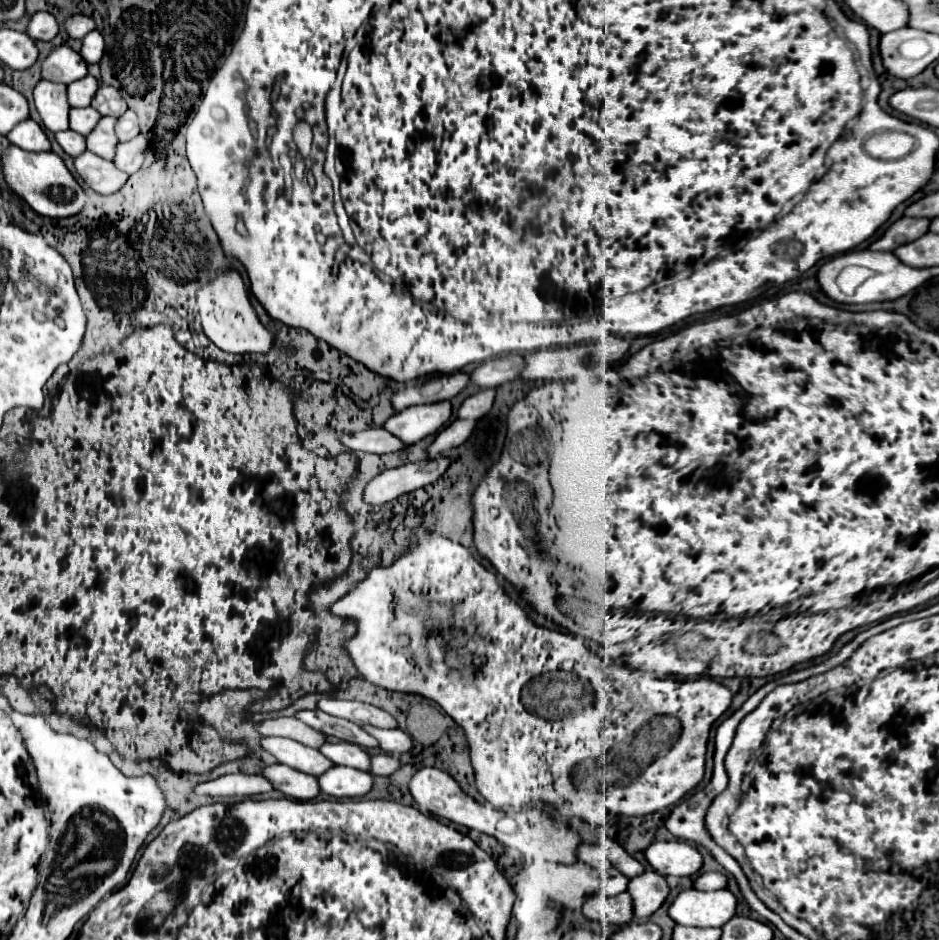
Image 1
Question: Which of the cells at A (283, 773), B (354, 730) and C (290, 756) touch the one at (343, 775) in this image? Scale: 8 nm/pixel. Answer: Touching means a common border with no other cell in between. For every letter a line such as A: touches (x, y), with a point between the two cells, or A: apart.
A: touches (317, 783)
B: apart
C: touches (326, 771)

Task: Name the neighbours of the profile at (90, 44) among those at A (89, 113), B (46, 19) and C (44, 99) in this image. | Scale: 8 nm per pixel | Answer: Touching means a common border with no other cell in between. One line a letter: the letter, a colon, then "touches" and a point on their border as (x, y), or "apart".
A: apart
B: apart
C: apart

